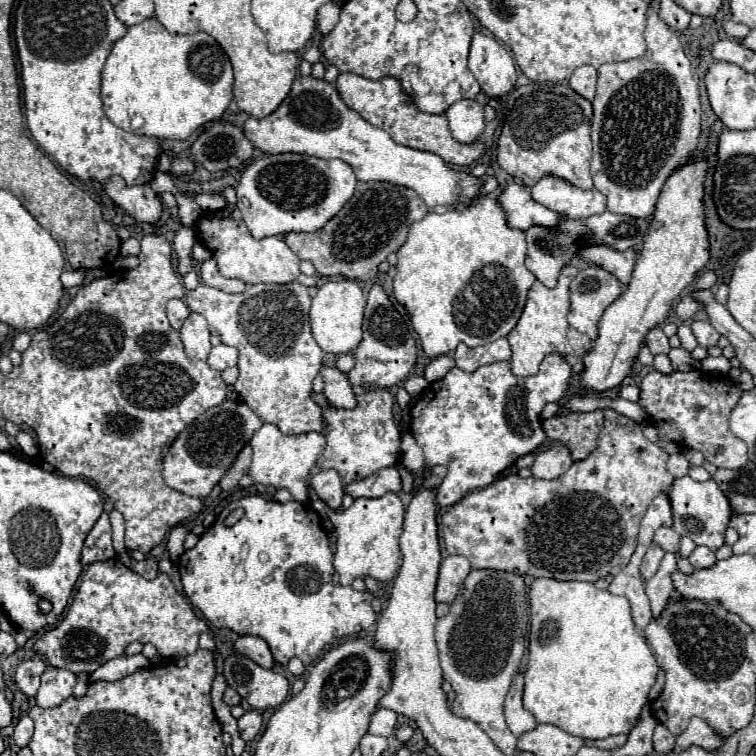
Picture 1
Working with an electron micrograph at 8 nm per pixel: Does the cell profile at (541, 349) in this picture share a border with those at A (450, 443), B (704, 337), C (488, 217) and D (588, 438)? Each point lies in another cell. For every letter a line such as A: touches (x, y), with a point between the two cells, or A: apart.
A: touches (538, 368)
B: apart
C: touches (522, 309)
D: apart

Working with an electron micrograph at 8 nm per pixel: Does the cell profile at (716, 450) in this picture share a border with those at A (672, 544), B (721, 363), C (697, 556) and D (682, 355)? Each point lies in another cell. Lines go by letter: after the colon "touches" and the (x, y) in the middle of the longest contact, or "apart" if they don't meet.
A: apart
B: touches (712, 373)
C: apart
D: touches (687, 371)

